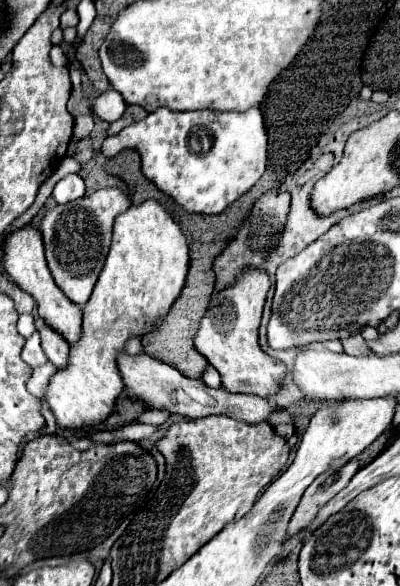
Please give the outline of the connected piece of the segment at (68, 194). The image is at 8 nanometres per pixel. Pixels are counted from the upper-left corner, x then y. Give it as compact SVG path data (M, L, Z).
M68 174L64 176L56 186L54 186L54 200L58 204L68 204L72 200L78 200L86 194L86 186L84 186L84 180L78 176L78 174Z

